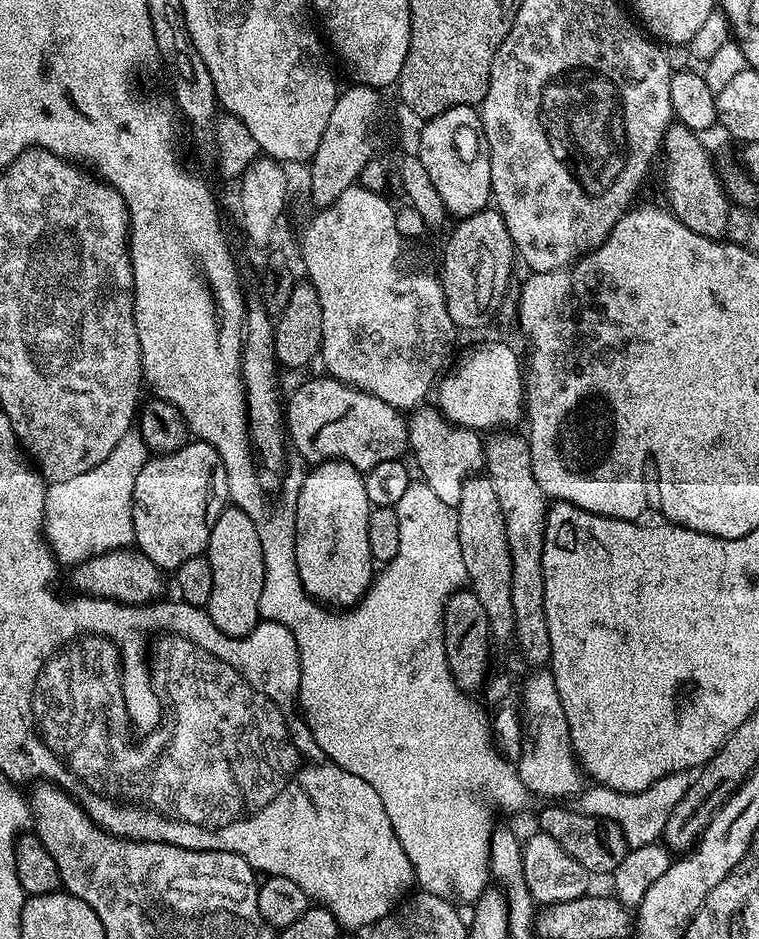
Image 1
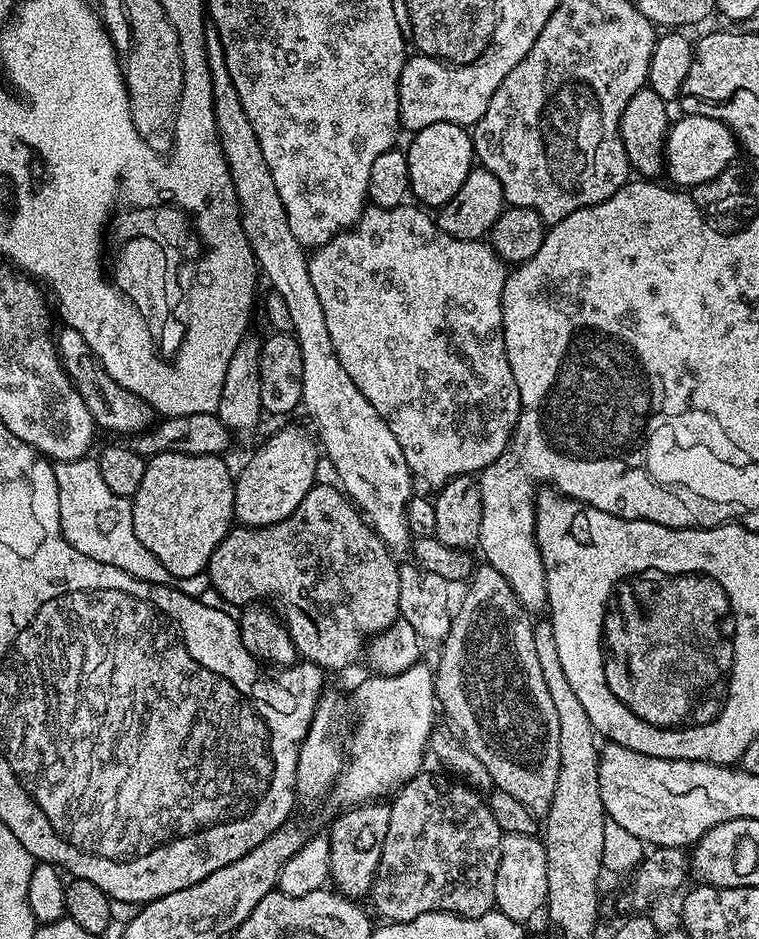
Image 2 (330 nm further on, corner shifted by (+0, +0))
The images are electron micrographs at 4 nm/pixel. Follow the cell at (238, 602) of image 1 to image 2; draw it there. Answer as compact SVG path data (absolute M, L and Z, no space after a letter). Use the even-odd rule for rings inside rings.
M296 424L278 429L238 472L234 480L234 520L237 525L265 528L274 522L282 522L282 518L290 518L290 514L298 510L302 498L316 487L316 467L320 460L322 464L322 452L317 437L309 432Z

